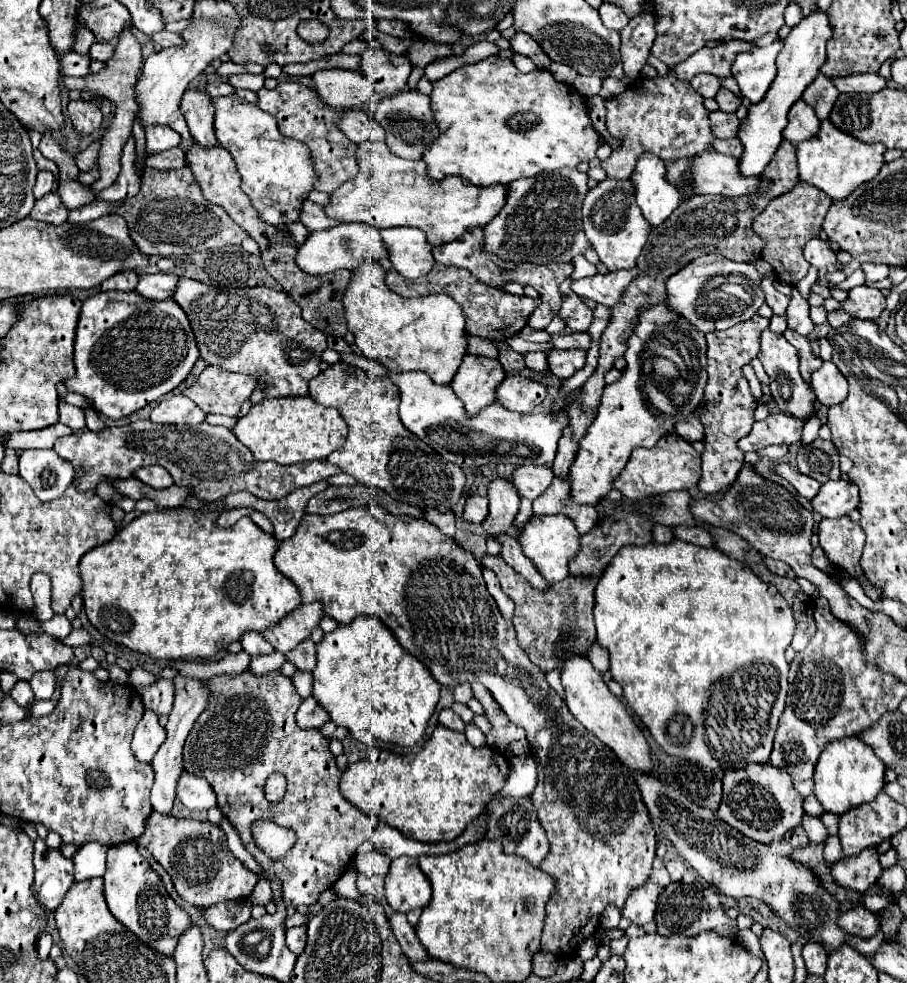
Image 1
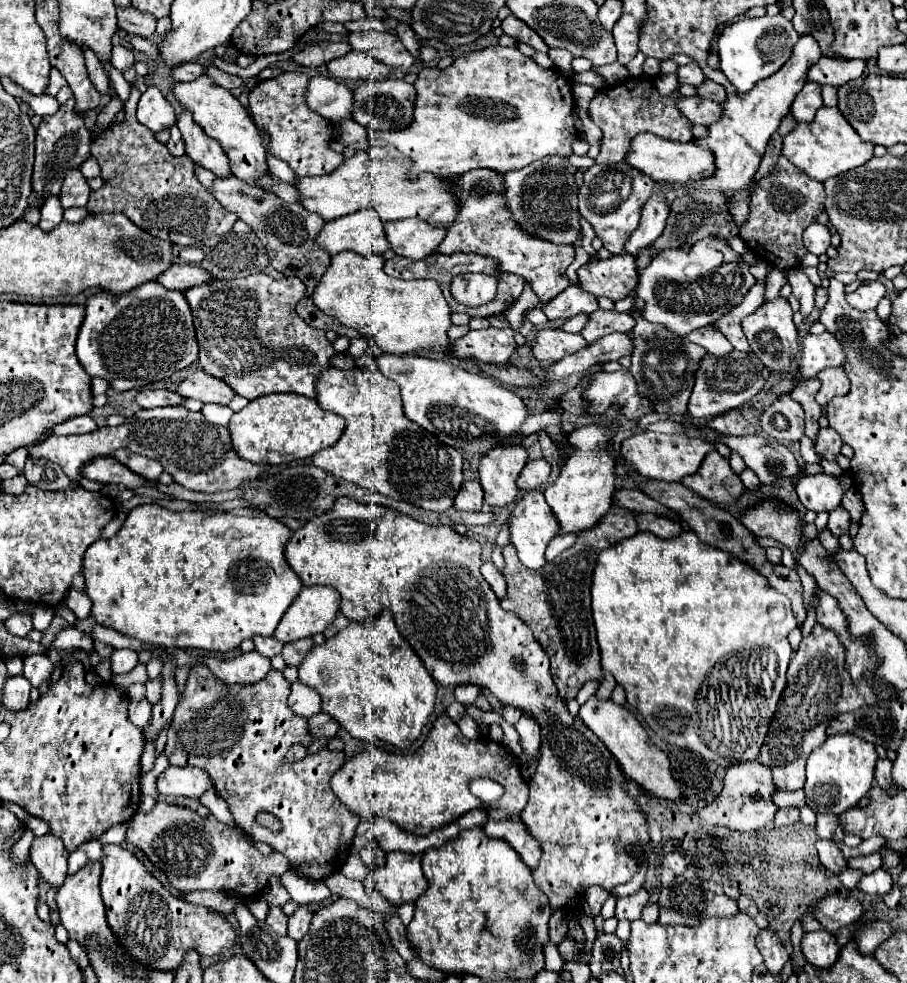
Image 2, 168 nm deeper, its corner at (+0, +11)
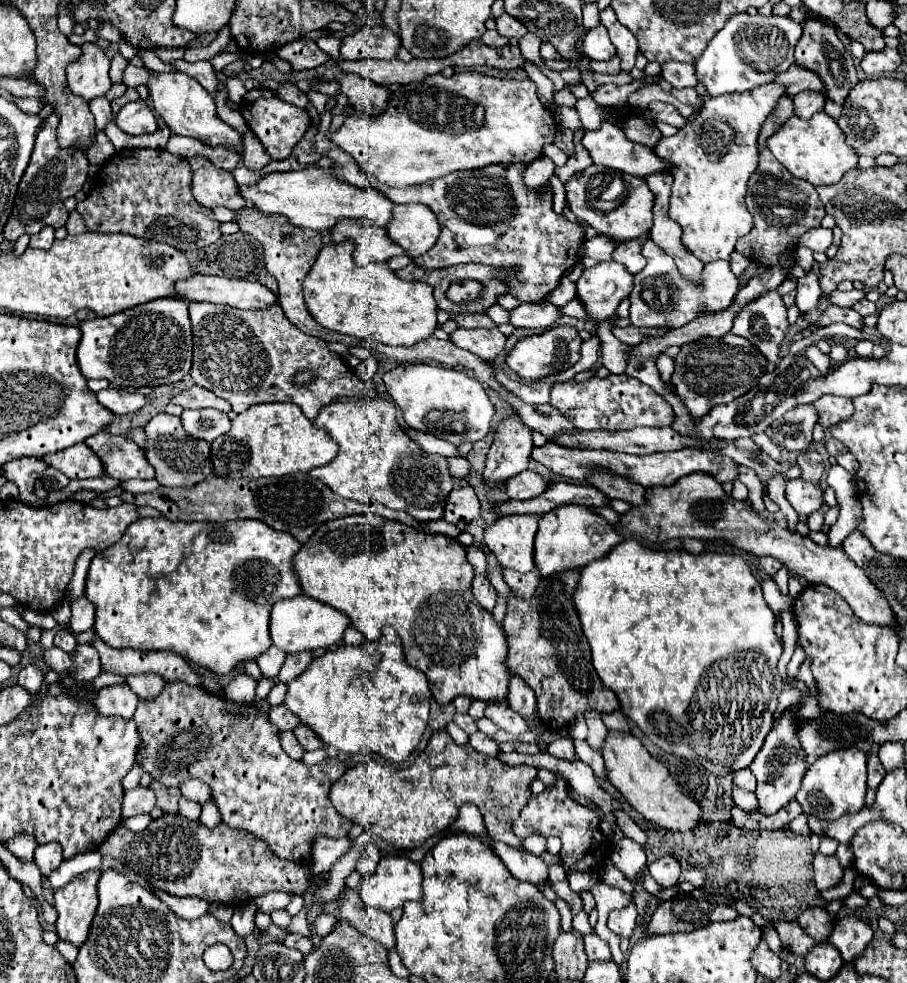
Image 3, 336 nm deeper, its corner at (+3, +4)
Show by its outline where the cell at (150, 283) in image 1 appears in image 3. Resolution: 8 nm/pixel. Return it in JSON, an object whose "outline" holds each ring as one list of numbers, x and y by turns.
{"outline":[[193,275,191,279,177,283,175,289,189,301,209,301,245,311,273,307,277,303,275,293,271,293,257,281,245,281,245,279,239,281,211,275]]}

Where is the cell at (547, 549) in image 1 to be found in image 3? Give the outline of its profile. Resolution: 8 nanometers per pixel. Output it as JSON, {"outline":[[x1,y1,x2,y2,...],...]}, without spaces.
{"outline":[[505,515,485,531,485,545,493,551,499,565,529,573,533,563,533,541,541,515]]}

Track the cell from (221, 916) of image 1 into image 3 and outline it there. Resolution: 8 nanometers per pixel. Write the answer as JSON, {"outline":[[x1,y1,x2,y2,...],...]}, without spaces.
{"outline":[[153,891,171,911,175,911,175,915,187,919,187,921,193,921,201,915,205,915,209,911,209,903,207,901,201,901,201,899,195,899,195,897,173,897,173,895,167,895,163,891]]}

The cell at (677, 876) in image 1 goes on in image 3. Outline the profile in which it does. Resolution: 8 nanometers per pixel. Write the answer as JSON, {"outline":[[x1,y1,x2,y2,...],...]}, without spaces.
{"outline":[[665,855,665,857,649,863,649,873,661,887,667,889,667,887,677,885,679,875,681,875,681,867,671,855]]}

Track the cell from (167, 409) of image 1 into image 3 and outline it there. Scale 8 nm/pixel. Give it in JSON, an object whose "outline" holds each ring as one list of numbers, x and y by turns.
{"outline":[[107,387,97,393,97,401,113,411,115,415,125,415,125,413,135,413,145,405,145,397,139,393,127,393,127,391,117,391,115,387]]}

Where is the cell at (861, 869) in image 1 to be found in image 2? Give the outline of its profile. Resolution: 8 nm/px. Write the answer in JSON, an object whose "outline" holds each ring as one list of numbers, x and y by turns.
{"outline":[[848,866,838,874,838,878,842,880,842,884,844,884,848,890,852,890,852,888,860,882,862,876,864,876,864,874,862,874,860,870,854,870,854,868,848,868]]}

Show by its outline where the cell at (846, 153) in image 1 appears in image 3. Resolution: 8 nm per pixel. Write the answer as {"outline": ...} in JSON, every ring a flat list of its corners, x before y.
{"outline":[[825,111,815,113,809,121,791,115,783,123,783,127,767,139,767,147,793,177,805,179,813,187,837,183,849,169,857,167,857,159,859,159,855,151,845,143,845,135,837,125,837,121,831,119]]}

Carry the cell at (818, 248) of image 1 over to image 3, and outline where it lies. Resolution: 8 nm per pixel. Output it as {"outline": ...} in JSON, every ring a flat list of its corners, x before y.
{"outline":[[817,227,817,229,811,229,807,231,801,239,799,239,801,245,813,249,813,251,825,251,831,243,833,243,833,233,831,229,825,229,825,227]]}

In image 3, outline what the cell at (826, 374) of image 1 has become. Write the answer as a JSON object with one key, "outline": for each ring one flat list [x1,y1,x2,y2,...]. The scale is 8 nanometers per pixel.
{"outline":[[823,395,813,403,819,411,819,425,825,429,833,427,835,423,847,421,853,415,853,401,847,397,835,397,835,395]]}

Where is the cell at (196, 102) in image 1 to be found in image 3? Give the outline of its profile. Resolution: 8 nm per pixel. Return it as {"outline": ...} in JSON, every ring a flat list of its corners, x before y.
{"outline":[[191,157,191,171,193,171,193,197,199,205,207,209,215,207,227,207,231,211,245,209,243,197,239,195,239,187,233,179,233,175,223,169,213,167,209,161,201,157]]}

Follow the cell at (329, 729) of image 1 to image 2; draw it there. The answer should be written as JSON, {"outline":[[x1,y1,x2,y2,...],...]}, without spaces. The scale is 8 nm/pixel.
{"outline":[[320,712,320,714,314,714,308,720,308,728,316,736,336,736,336,732,338,732,340,726,338,726,338,722,334,722,334,718,330,718,328,714]]}

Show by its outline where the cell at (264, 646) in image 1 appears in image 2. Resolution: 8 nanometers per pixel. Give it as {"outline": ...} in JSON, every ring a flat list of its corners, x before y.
{"outline":[[254,636,254,646,256,646,256,650,262,654,262,656,266,656,266,658,272,658,272,656,276,656,276,654,280,654,282,652,282,642,278,642,278,640,274,640,272,636]]}

